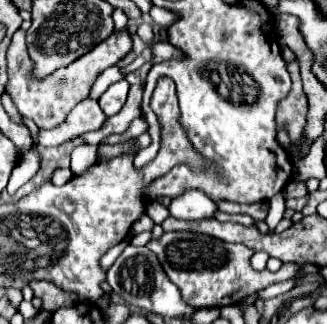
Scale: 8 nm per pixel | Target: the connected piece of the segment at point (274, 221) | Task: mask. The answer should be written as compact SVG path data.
M276 193L272 199L270 199L270 211L268 211L268 217L266 217L266 225L270 227L270 231L274 231L274 227L278 225L278 221L282 219L284 215L284 195L282 193Z

